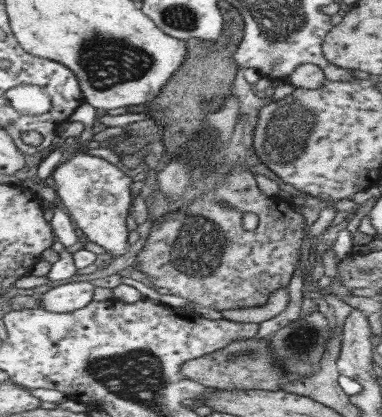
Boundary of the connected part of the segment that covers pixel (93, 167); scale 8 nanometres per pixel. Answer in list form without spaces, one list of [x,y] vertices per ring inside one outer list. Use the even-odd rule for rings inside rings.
[[[82,102],[75,112],[69,118],[70,122],[79,122],[83,124],[85,130],[85,136],[83,140],[85,142],[78,142],[78,148],[76,148],[72,158],[68,158],[68,153],[59,165],[53,170],[53,178],[57,184],[57,194],[60,196],[60,200],[65,205],[65,208],[69,211],[72,222],[75,224],[76,228],[82,230],[86,235],[88,240],[95,242],[102,246],[104,250],[107,250],[109,254],[113,254],[113,257],[117,258],[120,256],[125,256],[129,252],[130,243],[129,240],[129,230],[127,229],[127,223],[125,218],[128,215],[130,206],[132,206],[131,191],[130,188],[133,182],[144,180],[147,173],[141,172],[134,177],[126,176],[115,164],[103,159],[99,156],[90,155],[88,152],[82,151],[84,148],[84,143],[92,139],[92,127],[96,119],[96,108],[93,108],[91,104],[87,102]]]

